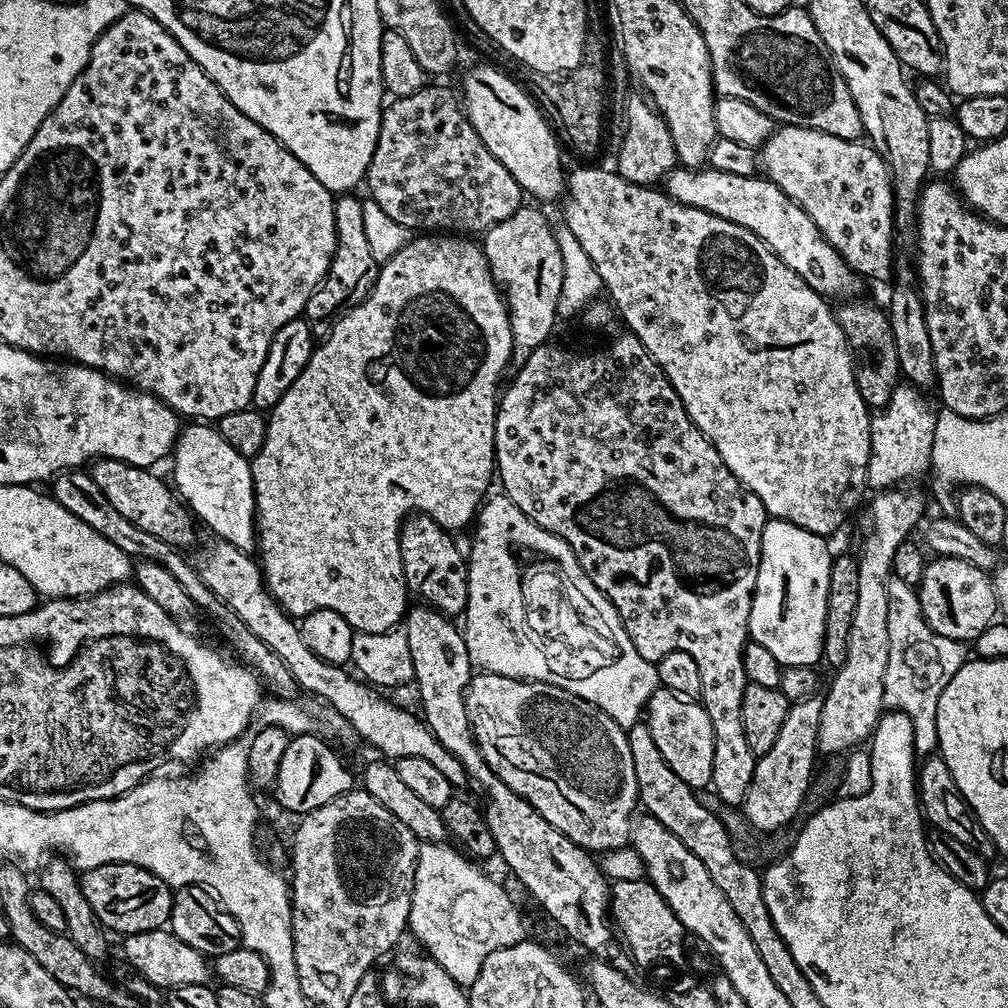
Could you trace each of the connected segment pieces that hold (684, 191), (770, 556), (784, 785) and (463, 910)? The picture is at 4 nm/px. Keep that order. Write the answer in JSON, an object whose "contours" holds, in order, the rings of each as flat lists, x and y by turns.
{"contours":[[[677,166,668,175,666,191,679,204,718,214,718,218,726,218,758,234,758,238,762,238,762,242,766,242,766,246,770,246,770,250,774,250,774,254,778,254,778,258,782,258,782,262,786,262,786,266,790,266,790,270,794,270,794,274,798,274,820,296,856,298,861,295,860,273,845,262,842,254,838,254,830,242,826,242,822,230,814,226,814,218,810,218,810,214,806,214,806,210,802,210,802,206,791,200,773,180,759,175,739,176]],[[785,520,769,522,762,530,760,565,756,589,752,595,752,609,748,623,751,643,766,646,782,666,816,666,824,654,824,627,826,626,826,598,830,590,830,566,834,559,828,553,825,537]],[[819,695,795,701,786,714,786,722,778,732,778,742,758,757,754,766,754,778,750,778,750,790,742,811,749,824,758,832,772,832,784,828,796,816,796,812,806,798,807,788,817,771,818,726,822,722,823,699]],[[424,842,420,844,408,927,411,935,416,935,424,943,424,948,428,951,425,953,436,960,438,966,442,966,442,970,446,970,446,974,450,974,450,978,454,978,454,982,461,986,473,984,482,970,482,962,486,962,486,958,494,954,494,950,514,946,526,939,524,920,520,917,511,894,498,881,491,880,479,867,483,868,479,863,469,859,463,851,453,847,451,843]]]}

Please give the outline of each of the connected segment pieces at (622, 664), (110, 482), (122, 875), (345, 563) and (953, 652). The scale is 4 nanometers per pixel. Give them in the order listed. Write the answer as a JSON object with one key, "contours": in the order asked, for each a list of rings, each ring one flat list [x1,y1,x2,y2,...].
{"contours":[[[586,578,581,579,581,584,581,592,584,592,585,596,588,596,598,608,602,608,604,622,610,624,608,633,612,633,614,637,620,639,622,658,615,661,614,666,610,666,610,670,606,668,604,672,600,671,600,676,592,676,590,680,583,680,583,683,571,682,568,684,568,690,570,690,570,694,578,694,578,698,586,698,586,702,590,702,601,708,606,714,610,714,610,718,614,718,614,722,618,722,618,726,622,726,625,730,633,728,635,724,641,723,642,713,645,711,648,699,660,687,656,664,652,660,642,658,642,654,638,654,638,650,634,650,634,642,630,642,624,624,616,613,616,607,604,597,602,590,598,590,598,586,594,586,594,582,590,582]],[[103,458,91,465,92,481,106,494,110,506,122,514,134,526,146,530,146,534,154,534,154,538,162,538,162,542,172,545,177,550,185,550,196,540,197,521,189,507,180,499,171,487,168,488,155,476,155,471,139,468,121,460,105,460]],[[103,864,87,869,79,877,82,894,105,929,133,936,163,928,172,915,173,889,150,870,137,864]],[[420,234,417,238,409,239,409,242,402,250,398,250,388,260,383,261,380,265,380,273,376,279,376,285,372,287,372,295,368,296,358,306,347,309,336,321,332,328,332,333,323,337,318,346,313,347,310,362,294,378,294,386,282,394,282,398,270,410,267,417,267,428,265,438,262,442,262,448,258,450,255,457,250,460,252,466,252,481,254,482,254,494,256,495,256,535,258,537,258,563,264,574,264,582,268,585,268,591,272,597,284,607,285,612,293,618,303,618,308,616,314,610,334,610,346,618,346,622,356,632,369,632,378,634,379,632,391,632,403,621,410,607,410,593,408,591,408,579,404,577,404,567,402,566,402,550,400,549,400,528,409,514,423,514,432,516,438,526,445,530,457,530,464,528,468,523,477,519,478,513,489,495,488,483,493,483,494,469,496,466,496,410,498,407,498,393,502,388,502,381,505,379,504,371,510,368,512,358,512,330,510,328,510,318,508,317,508,306,502,295,501,289,492,277,492,271,488,265,488,260,484,257,484,249,475,239,465,238,460,234]],[[889,576,887,582,887,620,890,653,883,675,883,700,889,711,907,714,914,726,917,755,931,755,938,746,937,708,938,698,946,683,966,662,965,648,958,640,938,635,922,614,919,593,915,587,897,576]]]}

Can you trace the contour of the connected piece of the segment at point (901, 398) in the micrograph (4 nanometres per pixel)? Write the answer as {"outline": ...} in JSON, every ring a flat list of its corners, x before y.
{"outline":[[901,384,884,409,871,418,871,452,867,463,868,485,875,491,890,490,907,483,931,467,937,409,931,407,919,389]]}

